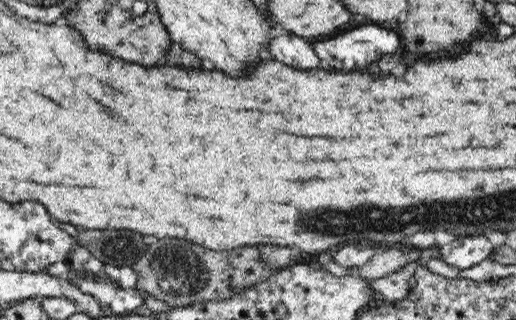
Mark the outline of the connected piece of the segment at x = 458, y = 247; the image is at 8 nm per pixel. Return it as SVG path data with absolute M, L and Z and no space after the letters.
M484 235L461 236L451 243L436 247L441 254L441 260L461 270L489 259L493 261L495 257L495 247Z

